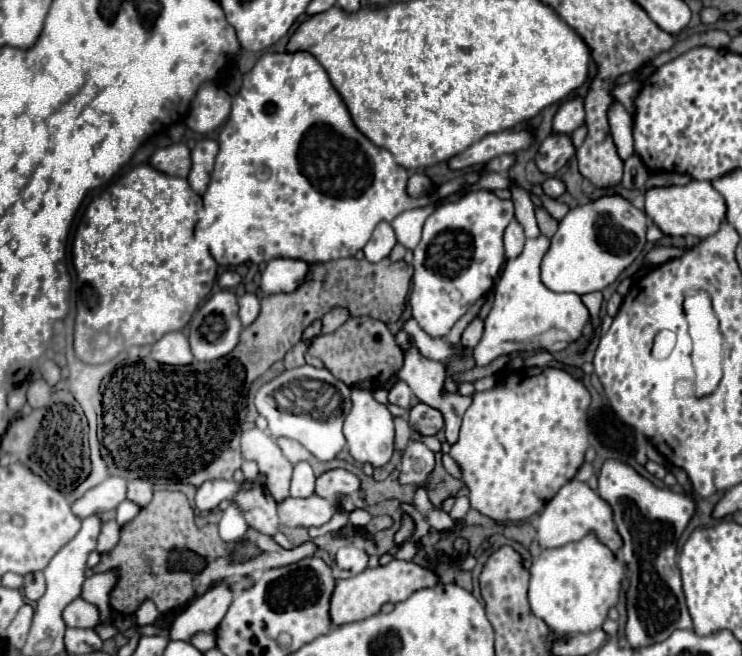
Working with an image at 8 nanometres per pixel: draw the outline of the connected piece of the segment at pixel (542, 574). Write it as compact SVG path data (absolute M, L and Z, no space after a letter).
M587 535L585 539L559 549L543 549L543 553L533 559L529 573L529 603L533 615L541 617L553 631L565 635L591 633L603 625L607 611L619 599L625 569L595 535Z

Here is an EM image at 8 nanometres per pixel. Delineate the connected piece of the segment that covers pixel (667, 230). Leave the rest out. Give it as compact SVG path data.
M709 181L651 187L645 193L645 213L665 235L673 235L673 237L693 235L693 237L705 239L713 235L719 229L721 221L725 219L725 199L711 187Z

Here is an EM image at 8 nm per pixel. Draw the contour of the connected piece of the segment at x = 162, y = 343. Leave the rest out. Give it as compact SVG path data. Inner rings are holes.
M181 331L165 333L157 343L153 343L151 357L157 363L165 365L187 365L193 361L193 355L189 351L189 341Z

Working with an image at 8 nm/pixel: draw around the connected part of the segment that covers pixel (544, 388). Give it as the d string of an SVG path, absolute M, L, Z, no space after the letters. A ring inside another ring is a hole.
M543 367L543 369L521 369L517 373L509 373L505 375L493 389L489 391L483 391L483 393L475 393L473 395L473 403L471 407L465 411L463 415L463 425L461 425L461 433L459 433L459 441L451 447L449 455L459 463L461 471L463 471L463 481L467 483L469 487L469 499L471 499L471 507L477 509L479 513L491 517L493 521L497 523L519 523L519 521L525 521L529 519L531 515L539 513L547 503L549 499L553 499L553 495L557 495L557 491L569 483L577 469L581 467L583 463L583 457L585 457L585 451L587 451L587 409L589 409L589 401L591 401L591 395L589 391L585 389L585 385L577 379L573 379L567 371L563 369L553 369L553 367Z

